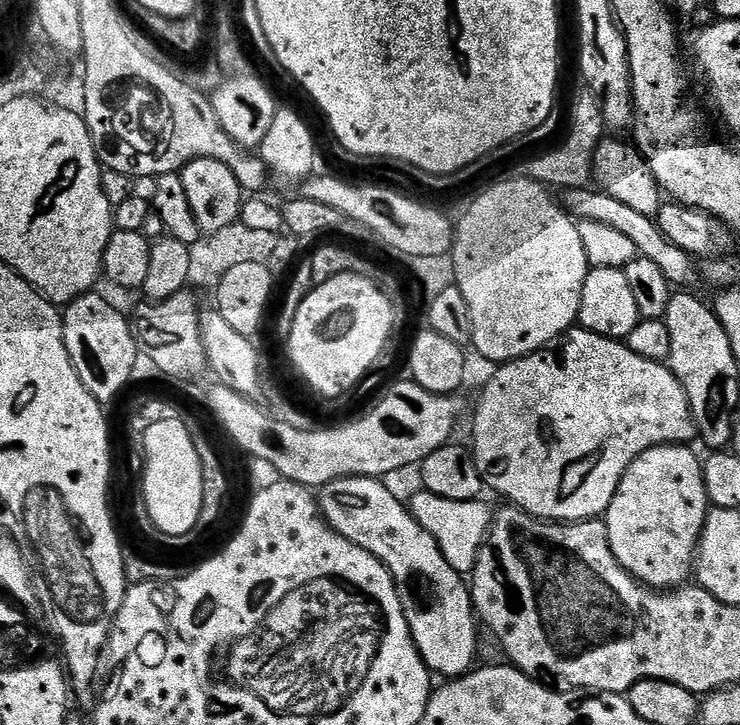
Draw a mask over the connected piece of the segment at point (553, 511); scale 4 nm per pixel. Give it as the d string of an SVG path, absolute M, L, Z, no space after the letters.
M573 326L551 346L541 348L539 352L532 352L529 356L501 363L497 368L500 369L489 378L488 385L476 404L476 421L472 424L472 444L470 443L472 461L476 464L478 474L484 479L485 489L493 488L498 495L508 499L505 501L509 505L520 508L538 520L579 522L603 517L634 458L638 458L646 450L657 448L660 444L687 445L692 442L688 440L697 439L696 423L692 417L690 402L686 398L686 390L667 363L650 362L648 358L642 358L642 354L634 354L634 350L630 350L627 343L587 332L585 328Z

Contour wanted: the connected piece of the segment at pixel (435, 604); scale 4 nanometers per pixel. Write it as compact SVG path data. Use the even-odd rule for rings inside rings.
M352 477L328 483L316 498L319 515L335 535L361 546L378 558L391 573L416 649L427 662L429 671L437 675L440 673L444 678L462 676L472 670L478 650L478 620L472 605L471 589L463 575L449 565L432 534L415 520L405 503L401 503L385 484L385 481L375 477Z

